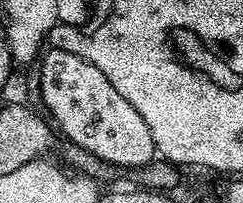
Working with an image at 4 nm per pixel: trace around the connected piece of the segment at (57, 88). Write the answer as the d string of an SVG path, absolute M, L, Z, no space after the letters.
M53 48L41 55L42 67L38 70L38 90L42 93L45 113L52 119L53 125L60 131L66 142L92 152L100 160L115 168L123 166L127 172L133 172L140 166L155 161L156 151L152 132L144 124L144 116L116 92L108 76L88 60L72 52Z

